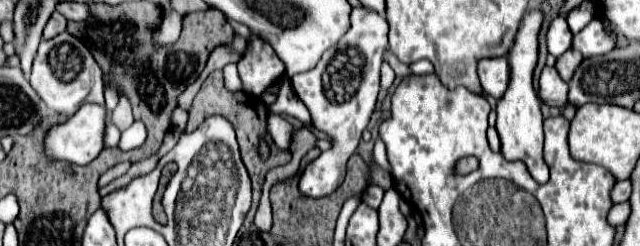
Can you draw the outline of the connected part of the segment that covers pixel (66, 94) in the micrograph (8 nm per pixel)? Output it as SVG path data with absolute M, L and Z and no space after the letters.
M67 31L49 41L41 41L35 61L33 61L33 71L31 71L29 83L39 93L39 97L45 101L45 105L57 113L73 115L87 101L105 105L103 71L99 69L91 51L83 45L83 41L79 41L77 37L73 37Z

